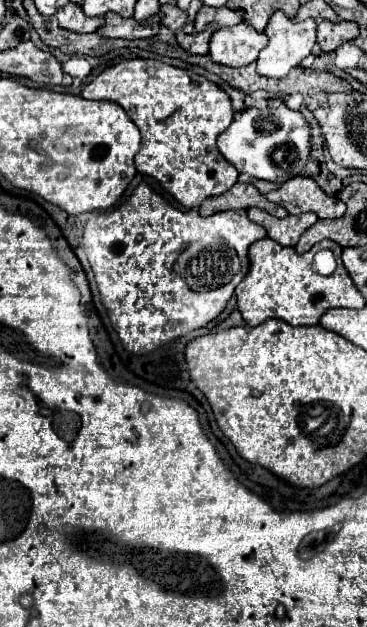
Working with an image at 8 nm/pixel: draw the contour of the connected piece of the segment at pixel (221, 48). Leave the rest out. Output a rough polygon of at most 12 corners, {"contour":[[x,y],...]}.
{"contour":[[242,21],[214,31],[210,57],[244,67],[258,57],[266,33]]}

